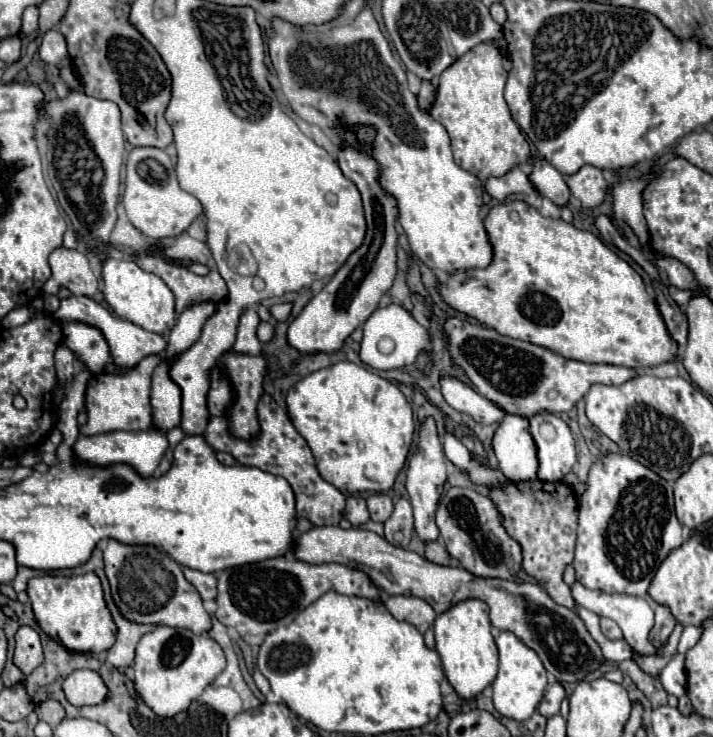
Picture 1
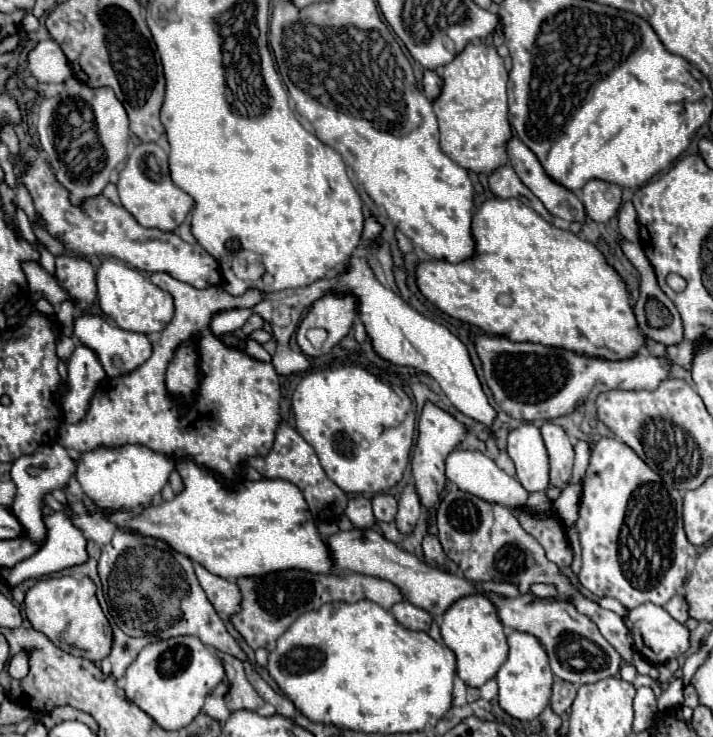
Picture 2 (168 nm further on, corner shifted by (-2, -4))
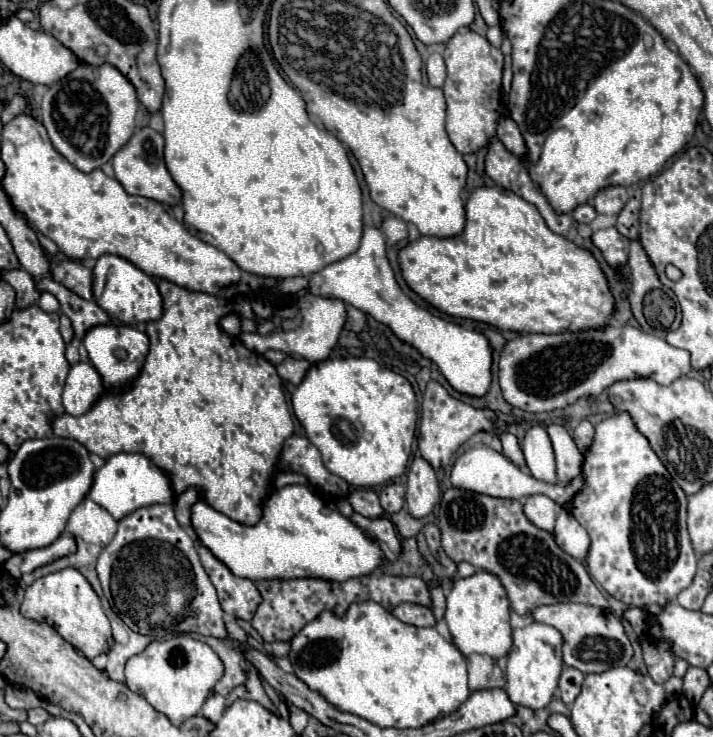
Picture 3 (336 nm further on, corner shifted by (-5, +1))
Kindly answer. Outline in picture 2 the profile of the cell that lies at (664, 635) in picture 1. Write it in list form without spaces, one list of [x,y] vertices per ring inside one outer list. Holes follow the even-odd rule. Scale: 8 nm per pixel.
[[[675,595],[667,605],[663,605],[663,609],[665,609],[675,621],[679,621],[679,623],[685,623],[685,621],[689,619],[689,615],[687,615],[687,603],[685,603],[683,595]]]

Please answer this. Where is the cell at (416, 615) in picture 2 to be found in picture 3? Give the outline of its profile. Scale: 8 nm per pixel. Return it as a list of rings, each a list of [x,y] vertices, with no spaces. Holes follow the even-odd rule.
[[[398,604],[392,614],[412,626],[436,626],[436,618],[430,608],[416,606],[416,604]]]

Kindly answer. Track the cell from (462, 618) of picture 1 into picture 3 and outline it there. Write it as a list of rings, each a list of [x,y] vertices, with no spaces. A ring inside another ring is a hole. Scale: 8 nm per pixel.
[[[478,570],[468,578],[456,578],[446,596],[448,606],[444,620],[450,628],[454,644],[464,656],[478,652],[488,654],[494,660],[508,654],[512,648],[512,628],[510,628],[510,602],[500,578],[488,570]]]

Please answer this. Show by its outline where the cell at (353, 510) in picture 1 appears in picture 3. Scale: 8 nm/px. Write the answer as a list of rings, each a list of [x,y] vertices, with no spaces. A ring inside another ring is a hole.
[[[354,490],[350,496],[348,496],[352,508],[356,512],[360,512],[362,516],[368,516],[368,518],[378,518],[384,514],[382,506],[380,506],[380,500],[378,500],[378,494],[374,490]]]

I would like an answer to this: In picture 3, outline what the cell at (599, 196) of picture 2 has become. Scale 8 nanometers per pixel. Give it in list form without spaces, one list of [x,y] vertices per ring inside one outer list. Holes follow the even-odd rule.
[[[610,186],[600,190],[594,196],[594,208],[598,214],[608,214],[608,216],[616,216],[624,204],[628,202],[628,192],[622,186]]]

